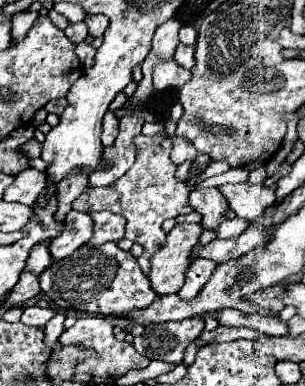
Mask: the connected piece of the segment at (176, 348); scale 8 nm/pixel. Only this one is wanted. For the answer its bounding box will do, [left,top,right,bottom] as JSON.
[134,318,204,364]

